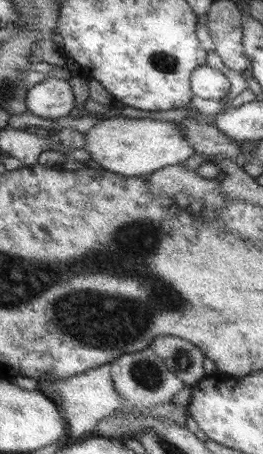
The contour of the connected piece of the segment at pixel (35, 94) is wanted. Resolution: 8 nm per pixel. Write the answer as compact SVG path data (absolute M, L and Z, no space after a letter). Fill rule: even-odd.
M48 77L31 86L25 99L29 112L54 120L69 116L76 104L69 81L57 77Z

